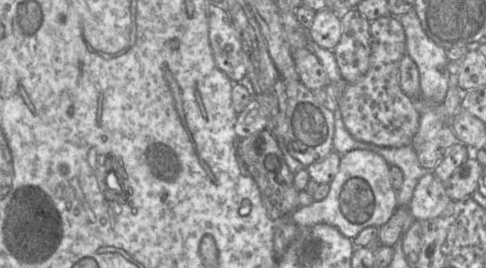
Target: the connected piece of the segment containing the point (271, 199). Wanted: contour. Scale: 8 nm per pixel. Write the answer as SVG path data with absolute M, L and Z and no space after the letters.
M267 129L243 138L239 142L239 154L249 173L257 183L262 202L272 221L287 220L299 206L299 191L275 136Z

